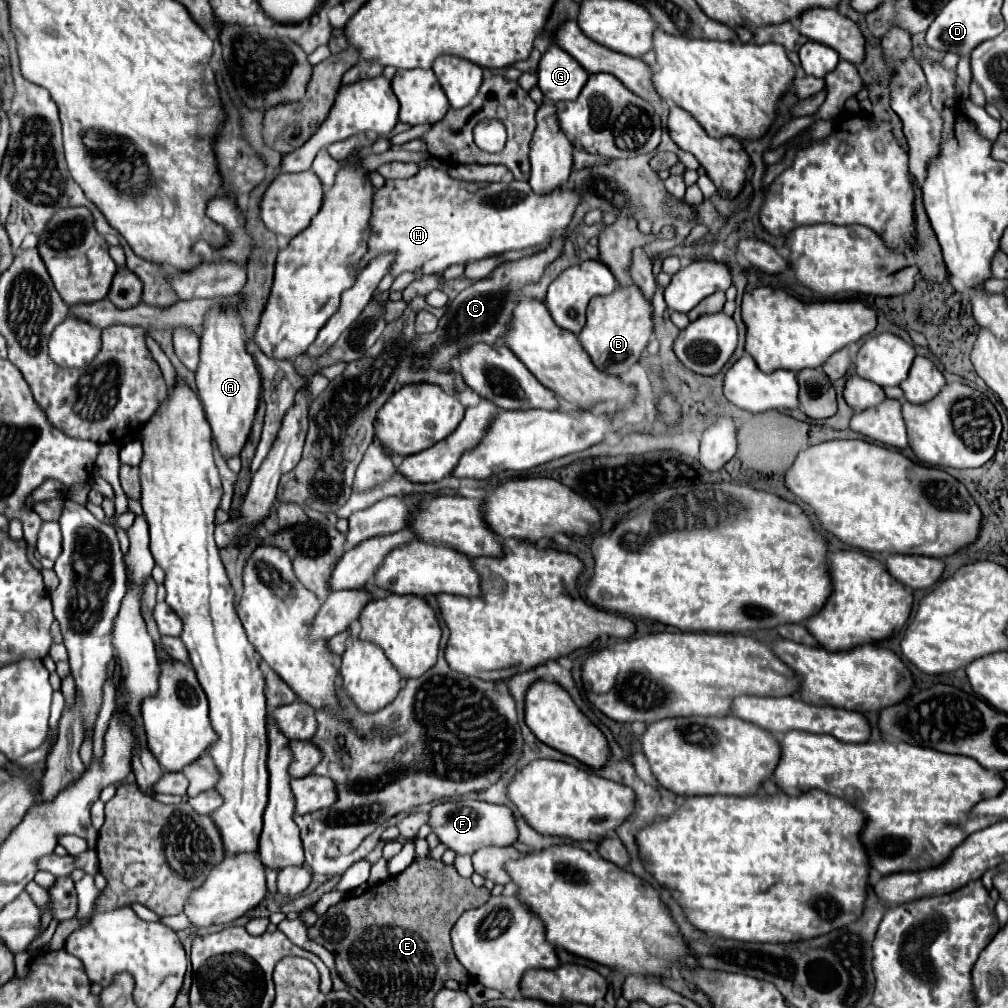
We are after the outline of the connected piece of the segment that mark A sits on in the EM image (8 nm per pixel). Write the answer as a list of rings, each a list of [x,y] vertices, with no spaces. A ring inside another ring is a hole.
[[[210,310],[200,334],[200,366],[196,370],[196,388],[212,428],[220,454],[228,460],[240,456],[260,400],[260,376],[254,360],[248,356],[242,338],[242,318],[236,310]]]

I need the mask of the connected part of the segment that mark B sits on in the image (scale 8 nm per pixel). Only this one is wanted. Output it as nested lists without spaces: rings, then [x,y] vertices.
[[[632,284],[632,286],[618,286],[614,294],[592,298],[592,302],[588,304],[586,326],[582,328],[578,338],[598,370],[622,376],[624,372],[630,370],[634,362],[638,362],[640,354],[644,352],[650,340],[652,330],[654,330],[652,304],[642,294],[642,290]]]

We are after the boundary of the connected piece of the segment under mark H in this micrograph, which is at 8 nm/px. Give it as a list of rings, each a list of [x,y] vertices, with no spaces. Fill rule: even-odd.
[[[426,164],[416,176],[406,180],[386,180],[384,188],[374,192],[372,206],[372,234],[370,234],[370,252],[362,260],[362,268],[368,264],[374,254],[396,252],[396,262],[390,268],[390,274],[396,278],[398,274],[410,270],[420,274],[436,274],[444,272],[450,264],[468,264],[474,260],[482,260],[494,254],[524,250],[530,246],[546,246],[552,238],[564,236],[566,228],[574,216],[574,210],[580,202],[580,196],[564,186],[560,190],[552,190],[548,194],[536,194],[528,182],[460,182],[452,180],[444,170]]]

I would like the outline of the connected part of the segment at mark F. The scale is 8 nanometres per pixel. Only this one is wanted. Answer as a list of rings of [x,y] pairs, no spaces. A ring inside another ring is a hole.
[[[452,800],[438,804],[430,810],[428,824],[434,828],[440,842],[458,854],[474,854],[484,846],[512,846],[518,840],[518,828],[512,810],[480,800]]]

